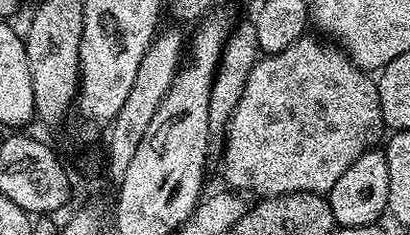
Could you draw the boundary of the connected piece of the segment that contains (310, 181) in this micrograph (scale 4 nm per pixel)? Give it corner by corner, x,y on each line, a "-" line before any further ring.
303,35
292,47
263,56
252,67
252,75
244,83
244,95
240,95
240,103
236,103
236,111
226,125
222,177
231,190
243,195
255,193
258,199
294,192
326,195
360,155
383,140
377,80
361,69
345,49
329,40
310,36

